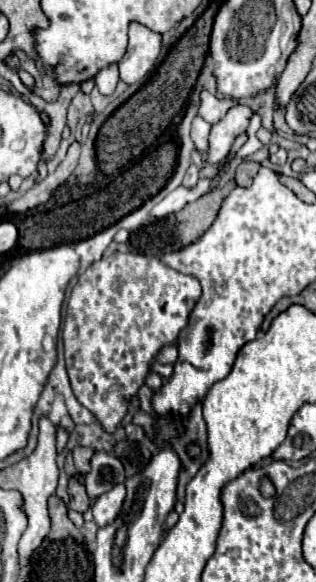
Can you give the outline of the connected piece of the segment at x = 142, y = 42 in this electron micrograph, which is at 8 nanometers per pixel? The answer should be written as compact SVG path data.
M132 23L128 51L118 63L120 81L132 85L142 82L155 69L160 53L160 35L140 23Z

